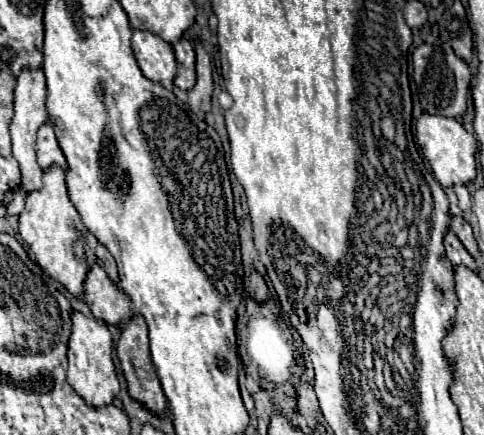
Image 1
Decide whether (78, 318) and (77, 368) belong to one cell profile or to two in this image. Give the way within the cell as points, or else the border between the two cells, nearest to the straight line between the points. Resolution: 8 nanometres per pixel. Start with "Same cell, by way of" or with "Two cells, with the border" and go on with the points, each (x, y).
Same cell, by way of (78, 346)

